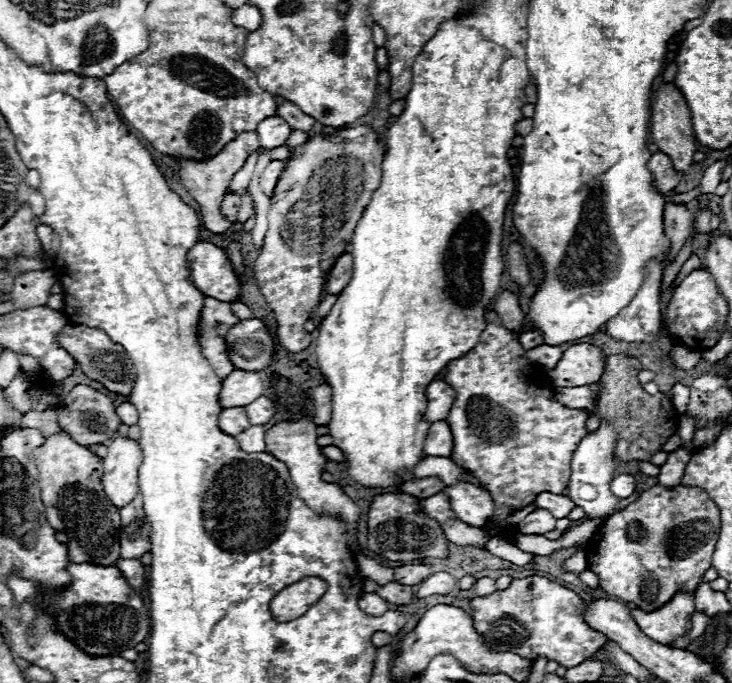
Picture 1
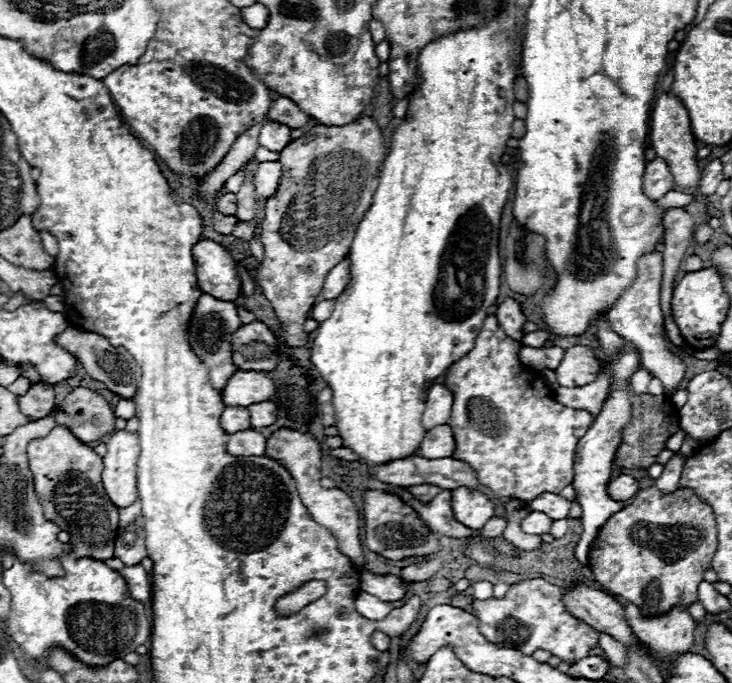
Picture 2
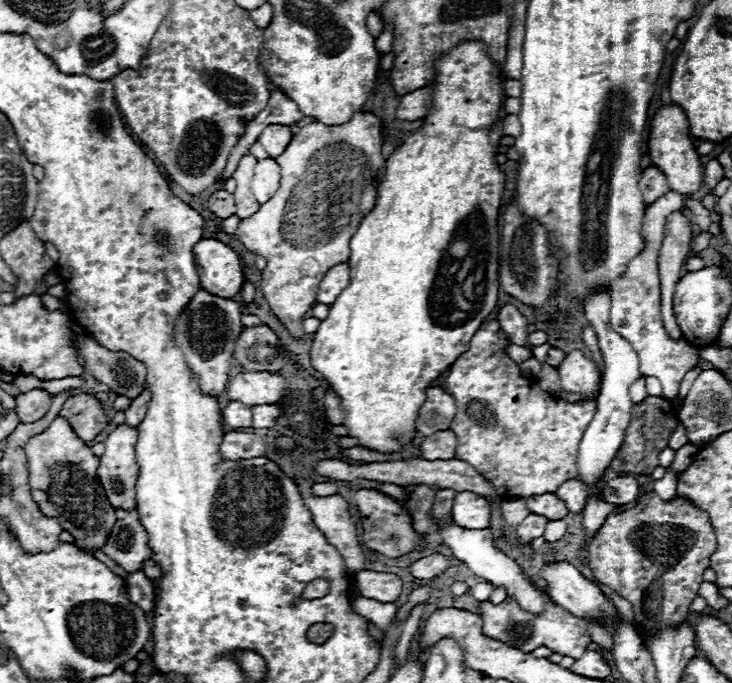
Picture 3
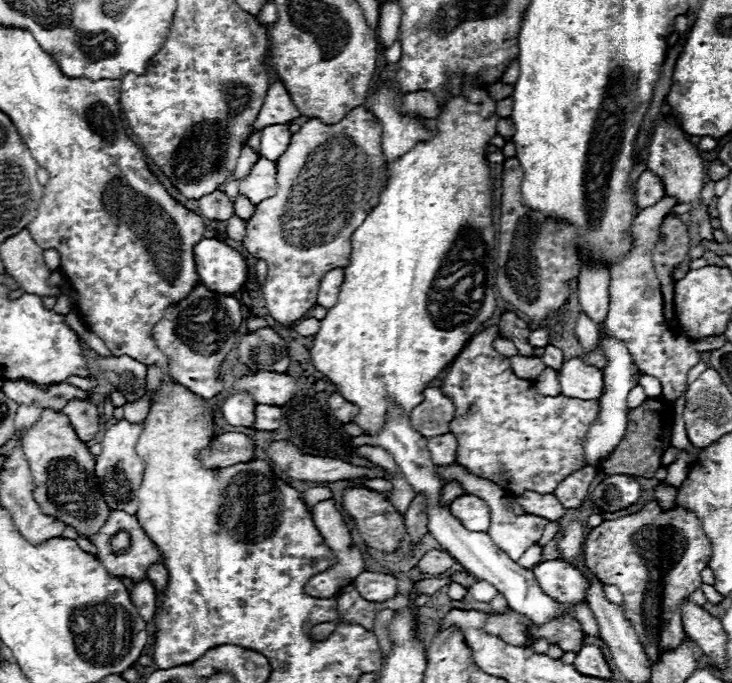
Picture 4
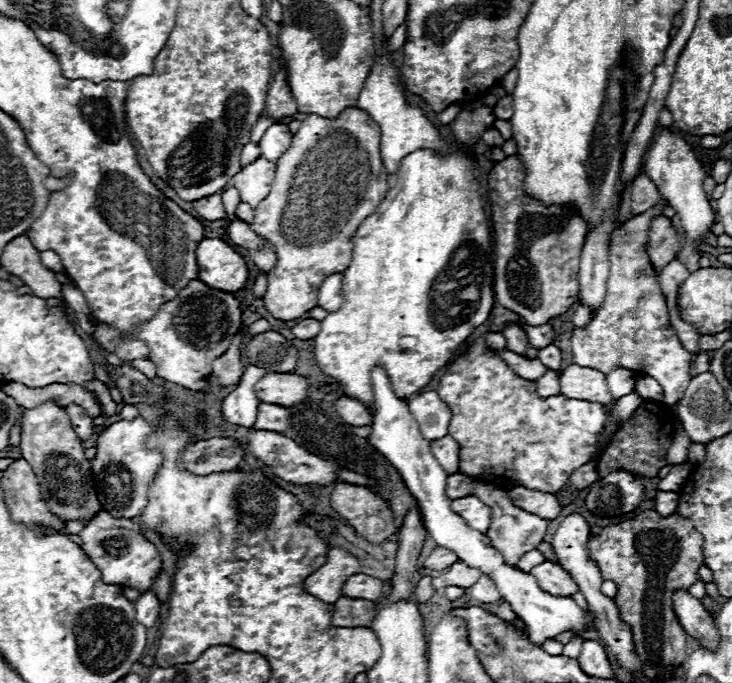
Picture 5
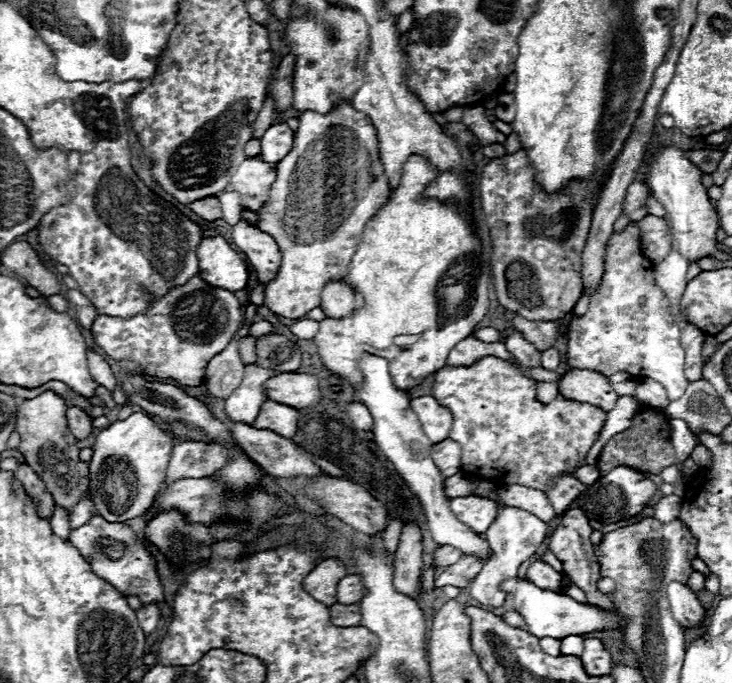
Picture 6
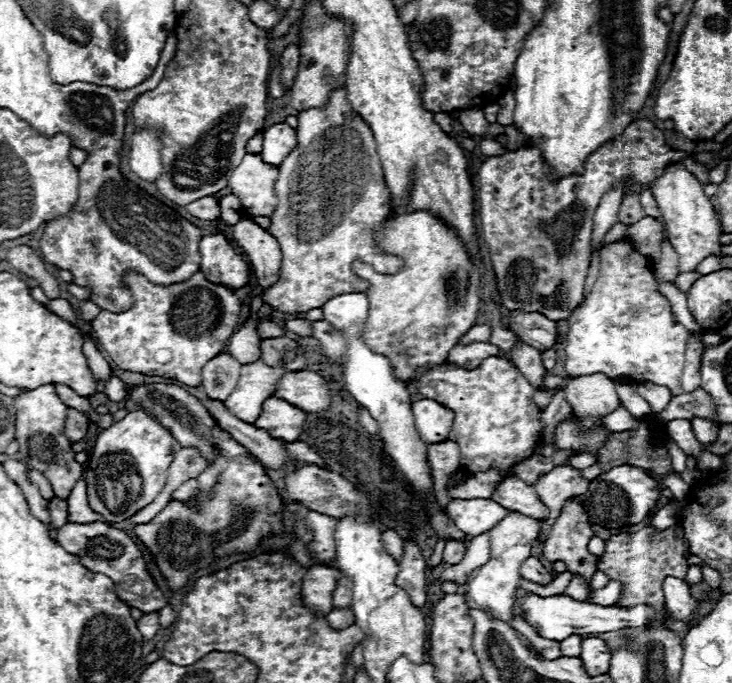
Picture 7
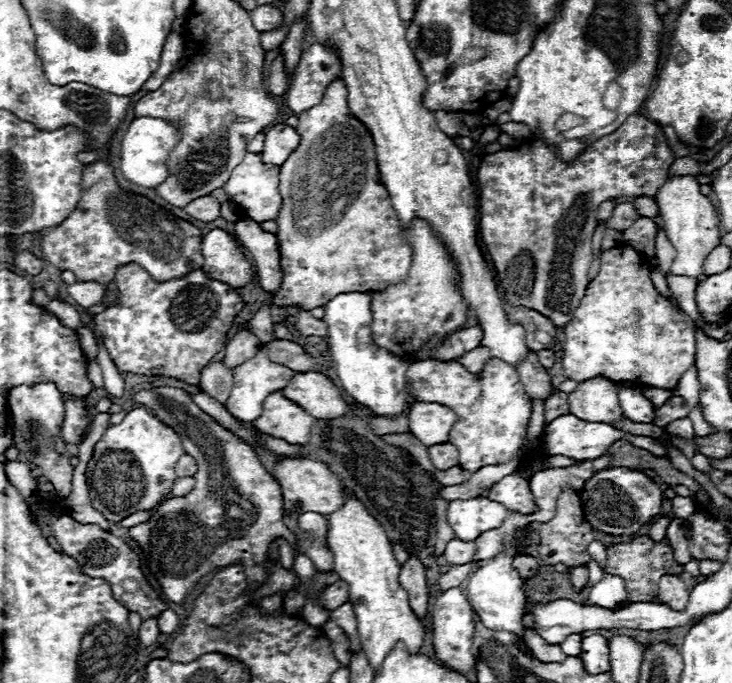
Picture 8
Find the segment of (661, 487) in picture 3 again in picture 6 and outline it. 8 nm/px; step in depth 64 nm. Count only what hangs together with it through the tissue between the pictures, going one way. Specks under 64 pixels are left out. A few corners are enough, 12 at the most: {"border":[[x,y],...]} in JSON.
{"border":[[662,496],[654,506],[660,522],[678,518],[680,496]]}

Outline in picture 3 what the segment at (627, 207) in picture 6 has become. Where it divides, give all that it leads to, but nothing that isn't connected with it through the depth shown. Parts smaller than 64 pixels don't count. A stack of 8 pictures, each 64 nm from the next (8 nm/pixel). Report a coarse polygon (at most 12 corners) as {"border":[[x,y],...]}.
{"border":[[656,166],[642,172],[638,186],[648,204],[670,192]]}

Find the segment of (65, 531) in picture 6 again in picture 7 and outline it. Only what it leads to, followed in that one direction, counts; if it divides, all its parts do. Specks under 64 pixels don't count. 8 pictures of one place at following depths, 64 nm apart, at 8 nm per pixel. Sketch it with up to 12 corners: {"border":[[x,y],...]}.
{"border":[[54,497],[48,503],[50,521],[60,529],[68,521],[67,502]]}

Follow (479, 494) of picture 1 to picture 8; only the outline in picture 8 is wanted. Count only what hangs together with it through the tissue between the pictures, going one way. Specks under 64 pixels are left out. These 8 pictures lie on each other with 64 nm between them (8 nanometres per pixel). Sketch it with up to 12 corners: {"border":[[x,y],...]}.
{"border":[[490,498],[452,500],[456,538],[476,540],[508,510]]}

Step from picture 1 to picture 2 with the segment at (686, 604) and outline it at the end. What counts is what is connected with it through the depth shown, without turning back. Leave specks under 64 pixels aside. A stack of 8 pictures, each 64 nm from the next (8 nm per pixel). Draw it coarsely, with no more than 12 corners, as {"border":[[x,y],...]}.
{"border":[[624,604],[636,636],[660,654],[690,652],[694,620],[688,608],[646,618]]}

